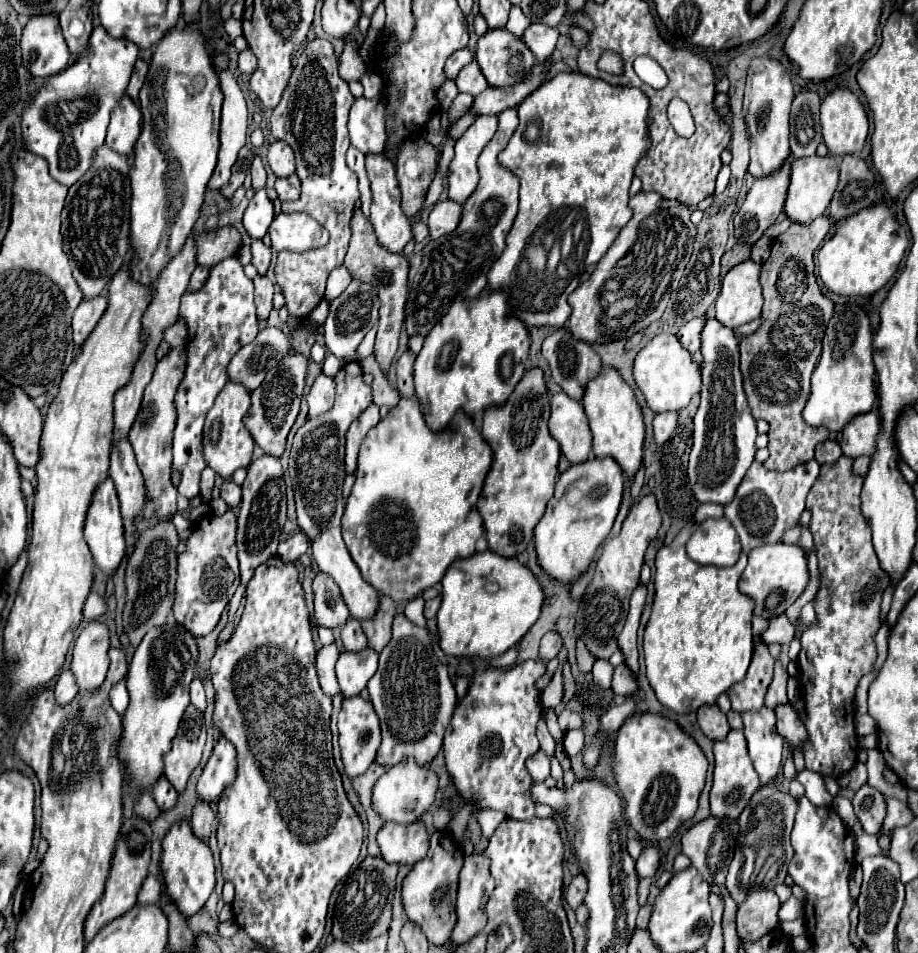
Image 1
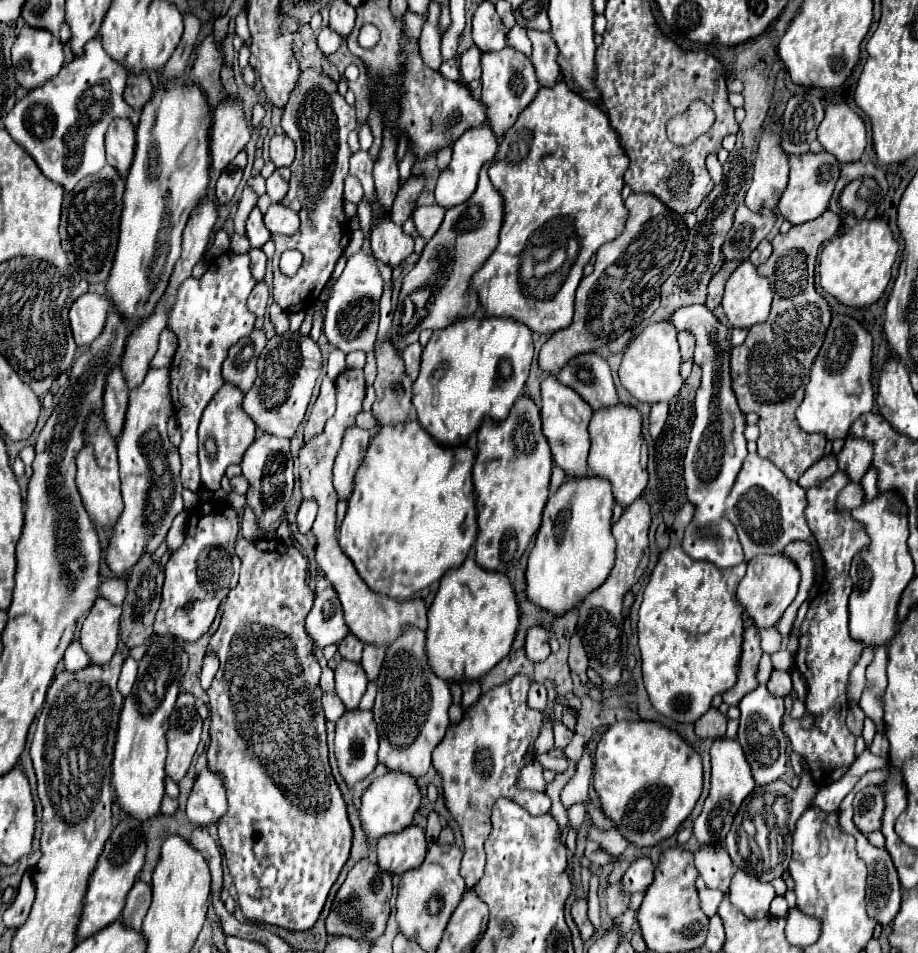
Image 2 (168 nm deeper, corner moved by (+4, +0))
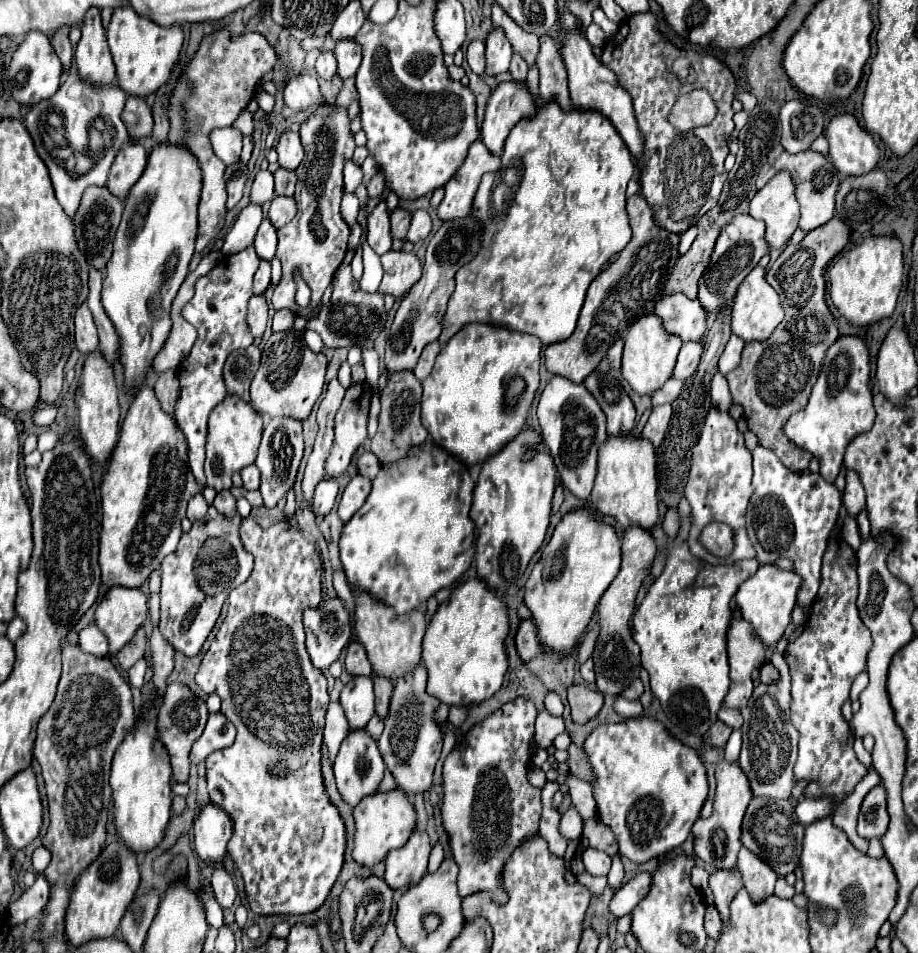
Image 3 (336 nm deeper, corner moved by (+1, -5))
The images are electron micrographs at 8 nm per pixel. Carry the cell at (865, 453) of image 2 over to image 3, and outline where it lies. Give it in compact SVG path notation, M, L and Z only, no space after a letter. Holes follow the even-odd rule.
M846 471L846 489L842 495L842 503L850 515L858 515L860 509L866 505L866 493L862 481L858 479L856 471Z

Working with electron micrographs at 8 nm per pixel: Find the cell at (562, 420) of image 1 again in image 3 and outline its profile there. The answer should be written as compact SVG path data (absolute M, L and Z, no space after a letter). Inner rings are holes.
M552 377L544 387L538 403L538 419L542 427L542 439L550 449L562 485L578 499L588 499L596 477L596 451L606 435L606 417L598 411L596 399L584 385L576 385L564 377Z

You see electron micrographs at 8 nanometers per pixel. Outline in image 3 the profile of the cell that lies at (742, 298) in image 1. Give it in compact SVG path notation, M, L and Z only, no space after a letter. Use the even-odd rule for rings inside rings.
M756 265L748 277L740 283L734 301L732 301L732 333L742 337L744 341L762 341L772 335L772 331L778 327L778 323L784 317L784 309L780 307L778 293L772 289L772 285L764 279L764 267Z

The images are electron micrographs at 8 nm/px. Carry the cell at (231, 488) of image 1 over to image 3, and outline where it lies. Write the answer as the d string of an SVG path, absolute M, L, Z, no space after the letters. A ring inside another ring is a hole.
M248 465L240 471L242 475L242 483L244 483L244 489L250 491L250 489L258 489L260 485L260 475L258 475L258 469L254 465Z

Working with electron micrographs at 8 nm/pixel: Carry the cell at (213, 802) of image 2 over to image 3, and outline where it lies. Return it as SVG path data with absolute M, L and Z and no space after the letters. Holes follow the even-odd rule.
M214 803L200 807L192 831L194 831L194 847L202 861L214 863L224 861L228 857L226 843L232 837L232 821L222 807Z

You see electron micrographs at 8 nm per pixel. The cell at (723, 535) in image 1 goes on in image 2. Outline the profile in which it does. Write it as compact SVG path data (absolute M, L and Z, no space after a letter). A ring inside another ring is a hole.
M705 304L683 306L675 310L669 320L677 330L685 330L695 336L697 342L695 362L703 368L701 386L695 396L695 422L691 428L691 440L685 452L685 466L683 466L687 500L695 506L695 516L687 526L683 550L695 560L707 560L719 568L731 568L743 562L743 550L735 534L735 528L725 518L725 500L747 456L747 442L743 436L745 416L739 410L731 388L731 372L729 372L731 346L727 342L727 326L723 326ZM701 526L715 526L717 532L721 534L721 540L713 540L697 534L697 528Z

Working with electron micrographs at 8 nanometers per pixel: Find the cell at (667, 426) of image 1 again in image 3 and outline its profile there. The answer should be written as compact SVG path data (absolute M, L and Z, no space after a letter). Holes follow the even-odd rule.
M668 403L654 407L652 413L650 413L648 423L646 423L644 429L642 429L642 437L648 439L654 447L660 447L660 443L662 443L662 439L664 439L664 433L666 433L666 429L668 429L670 417L672 417L672 407L670 407Z

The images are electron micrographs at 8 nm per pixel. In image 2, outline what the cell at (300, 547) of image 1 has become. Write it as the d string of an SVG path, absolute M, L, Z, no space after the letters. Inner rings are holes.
M307 498L301 502L301 508L297 512L297 526L299 526L299 532L305 534L311 530L313 522L315 522L315 516L317 516L317 502L313 498Z

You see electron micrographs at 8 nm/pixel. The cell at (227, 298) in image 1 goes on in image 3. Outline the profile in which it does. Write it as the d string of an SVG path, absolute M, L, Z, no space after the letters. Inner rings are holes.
M246 247L236 255L224 257L208 275L200 277L194 285L194 297L182 307L182 317L196 331L196 343L190 355L178 367L180 381L180 399L176 403L176 421L188 443L188 461L194 473L194 479L200 487L206 487L204 477L204 445L206 445L206 421L210 411L226 397L226 387L222 381L222 367L226 357L236 351L252 345L254 337L246 325L248 299L254 295L252 277L258 269L260 257L254 247Z

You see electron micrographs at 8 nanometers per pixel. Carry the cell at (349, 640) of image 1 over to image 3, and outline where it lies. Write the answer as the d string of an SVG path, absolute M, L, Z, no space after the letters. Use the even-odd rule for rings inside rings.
M352 641L352 643L348 645L348 649L346 649L346 659L344 659L344 667L346 667L346 671L348 671L352 677L356 677L356 675L366 675L366 677L370 677L370 675L372 675L372 665L370 665L370 661L368 661L368 655L366 655L362 643Z

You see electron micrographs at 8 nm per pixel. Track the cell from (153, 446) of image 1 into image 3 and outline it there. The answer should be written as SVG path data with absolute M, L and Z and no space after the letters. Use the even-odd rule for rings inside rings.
M144 385L136 393L126 413L118 447L112 455L112 463L102 481L102 533L100 533L102 581L108 587L114 585L140 587L148 579L148 575L162 563L162 559L178 547L182 535L180 521L186 517L188 499L200 491L202 489L194 483L194 475L186 459L186 441L180 427L160 409L154 389L150 385Z

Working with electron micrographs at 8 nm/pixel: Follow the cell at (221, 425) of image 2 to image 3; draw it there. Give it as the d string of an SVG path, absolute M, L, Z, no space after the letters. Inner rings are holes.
M228 395L214 407L208 419L208 443L206 443L206 483L216 491L232 487L232 473L248 467L256 459L256 451L262 437L262 417L238 395Z

